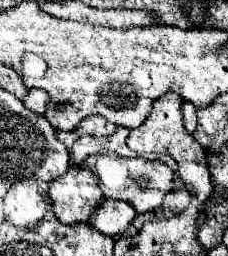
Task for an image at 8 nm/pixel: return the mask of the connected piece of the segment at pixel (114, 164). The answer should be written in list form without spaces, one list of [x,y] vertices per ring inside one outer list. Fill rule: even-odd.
[[[97,152],[97,154],[89,156],[89,160],[85,160],[81,166],[89,168],[97,176],[99,188],[107,198],[125,200],[125,202],[133,204],[137,214],[157,210],[161,206],[165,194],[173,190],[173,170],[165,162],[159,162],[159,160],[123,158],[123,156],[117,156],[111,152]]]

